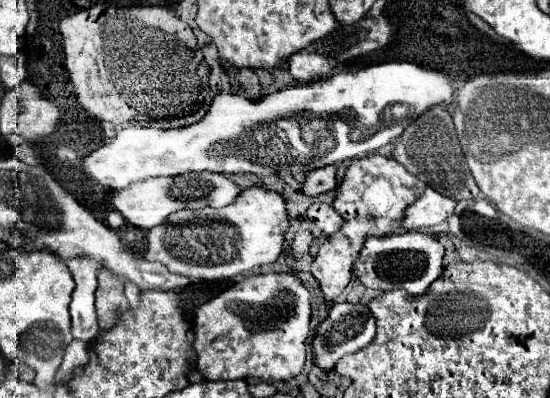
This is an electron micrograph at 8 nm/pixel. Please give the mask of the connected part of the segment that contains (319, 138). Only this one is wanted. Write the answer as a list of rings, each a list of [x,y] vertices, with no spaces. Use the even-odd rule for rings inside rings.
[[[385,62],[385,64],[375,64],[375,66],[361,68],[357,72],[335,72],[329,78],[319,78],[319,80],[311,80],[307,84],[297,84],[297,86],[289,86],[289,88],[283,88],[283,90],[273,92],[273,94],[265,94],[265,96],[261,96],[261,100],[249,100],[249,98],[243,98],[239,94],[217,94],[213,98],[207,114],[199,122],[195,122],[195,124],[189,124],[189,126],[183,126],[183,128],[147,128],[147,126],[139,126],[141,130],[137,130],[133,126],[127,126],[125,132],[121,130],[121,140],[117,140],[115,146],[113,146],[113,142],[107,142],[107,150],[95,150],[89,156],[85,156],[83,170],[95,182],[99,182],[101,186],[111,188],[111,190],[123,190],[129,184],[143,182],[143,180],[155,178],[155,176],[179,176],[179,174],[185,174],[185,172],[199,172],[199,170],[209,170],[209,172],[219,172],[219,174],[245,174],[245,172],[249,172],[249,174],[257,174],[257,176],[271,176],[271,174],[291,174],[291,176],[297,176],[297,174],[309,174],[313,168],[341,164],[343,160],[353,160],[357,156],[361,158],[361,156],[367,156],[369,152],[379,150],[381,146],[385,146],[389,142],[395,142],[395,138],[401,136],[401,132],[419,114],[423,114],[429,106],[433,106],[433,104],[449,104],[451,98],[453,98],[453,88],[451,88],[449,80],[443,76],[443,72],[425,70],[425,68],[419,68],[417,64],[411,64],[411,62]],[[233,144],[239,144],[241,150],[233,150],[231,148]]]

